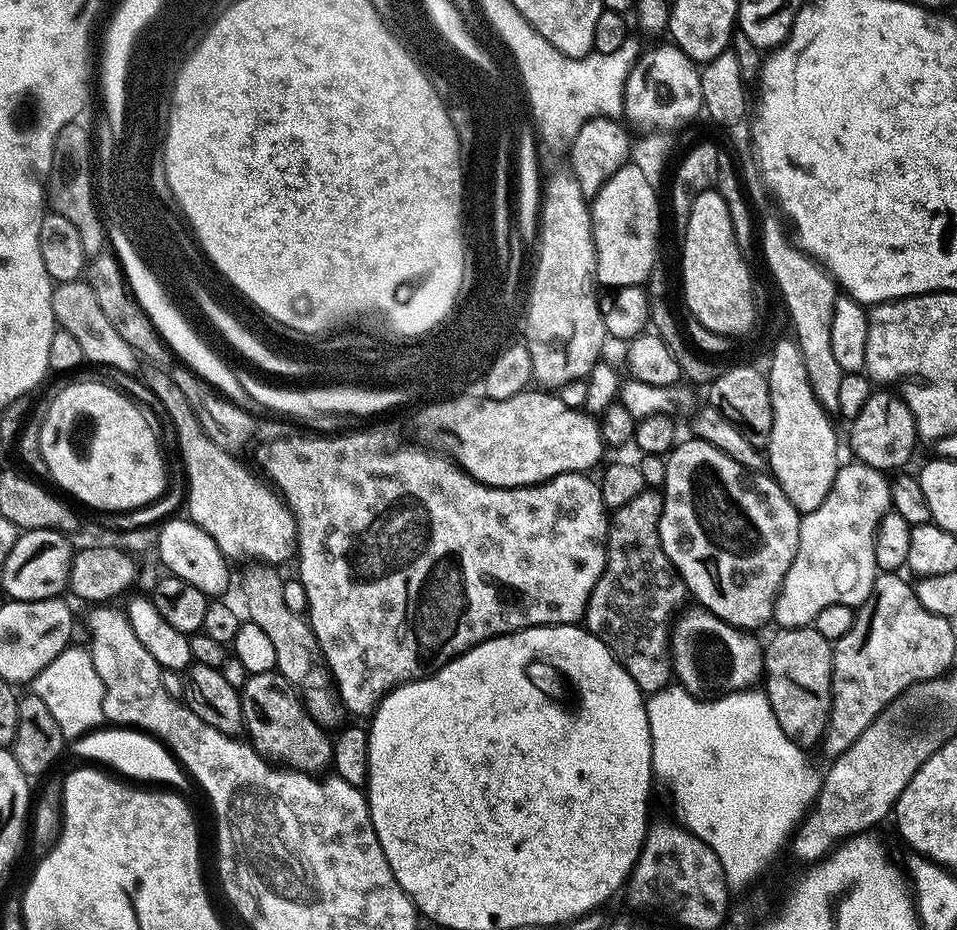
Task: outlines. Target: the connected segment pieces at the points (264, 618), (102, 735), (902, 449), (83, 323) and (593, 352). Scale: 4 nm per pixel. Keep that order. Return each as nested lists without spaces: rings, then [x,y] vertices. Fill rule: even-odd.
[[[252,562],[248,565],[249,568],[244,572],[244,600],[248,603],[247,619],[258,625],[270,637],[270,642],[274,645],[275,671],[281,672],[293,686],[303,685],[313,675],[311,672],[316,660],[318,664],[316,635],[312,633],[312,626],[301,613],[292,612],[286,607],[286,601],[282,598],[285,577],[279,576],[276,573],[279,571],[275,567],[263,562]]]
[[[122,726],[99,728],[79,737],[73,744],[75,752],[88,759],[85,761],[104,765],[127,779],[151,784],[166,782],[167,787],[184,792],[190,785],[190,778],[178,759],[155,737],[137,729],[126,729]]]
[[[892,390],[873,391],[871,398],[862,406],[858,418],[850,422],[848,444],[857,461],[885,474],[895,473],[912,456],[918,445],[914,414],[910,414],[908,403]],[[893,471],[893,472],[892,472]]]
[[[83,279],[71,280],[65,284],[56,284],[52,290],[54,318],[63,331],[74,334],[75,340],[82,345],[85,361],[93,360],[96,364],[113,364],[120,372],[132,372],[136,368],[138,354],[126,342],[122,342],[122,334],[110,326],[106,314],[102,314],[102,306],[98,306],[98,298],[94,298],[94,290]]]
[[[564,174],[564,177],[561,180],[552,180],[543,185],[543,203],[540,205],[540,215],[539,215],[539,233],[538,233],[538,252],[540,248],[540,254],[538,253],[538,259],[536,261],[536,273],[534,274],[533,282],[536,283],[536,289],[533,290],[533,297],[532,297],[532,311],[531,316],[529,317],[529,324],[528,324],[528,340],[531,340],[531,350],[532,350],[532,360],[535,361],[533,364],[532,374],[537,385],[543,386],[545,389],[548,390],[558,390],[561,388],[563,384],[568,382],[574,382],[575,380],[583,380],[585,377],[588,376],[589,372],[596,364],[601,363],[602,356],[600,356],[600,351],[604,348],[604,340],[606,341],[606,333],[604,330],[604,316],[600,313],[600,306],[601,301],[599,299],[596,300],[596,288],[598,289],[598,281],[596,278],[596,247],[594,246],[594,242],[592,241],[592,213],[590,211],[590,204],[589,201],[584,197],[582,194],[582,190],[578,186],[578,182],[572,179],[571,175]]]

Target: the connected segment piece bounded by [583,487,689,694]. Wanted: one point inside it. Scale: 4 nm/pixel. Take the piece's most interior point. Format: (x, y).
(638, 593)

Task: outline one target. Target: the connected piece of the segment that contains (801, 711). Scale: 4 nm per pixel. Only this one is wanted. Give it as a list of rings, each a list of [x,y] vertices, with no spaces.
[[[815,626],[780,628],[764,650],[766,695],[778,726],[801,748],[812,750],[824,738],[832,709],[832,645]]]

